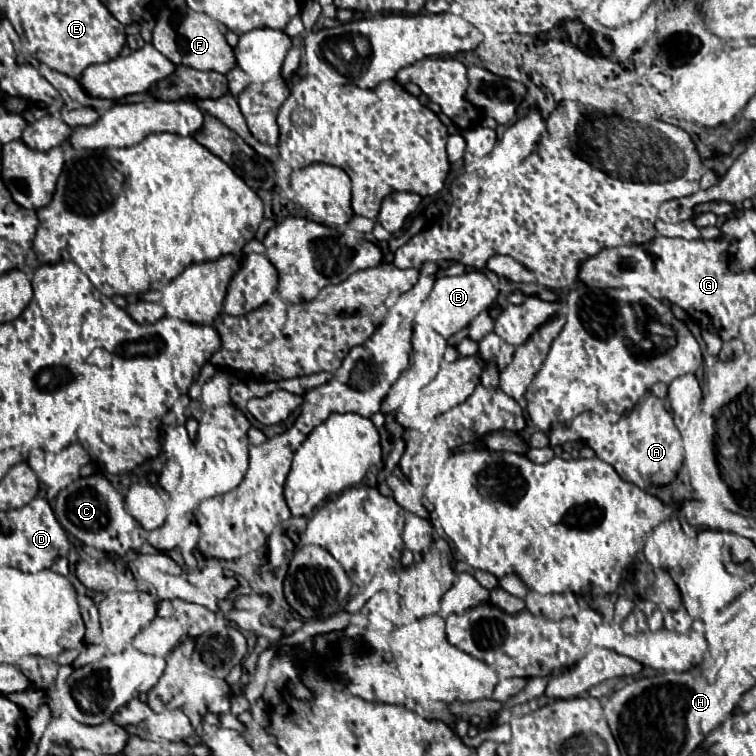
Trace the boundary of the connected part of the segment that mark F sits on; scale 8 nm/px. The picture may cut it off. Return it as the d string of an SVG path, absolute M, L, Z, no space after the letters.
M176 8L170 12L164 12L152 34L152 44L158 52L162 52L170 62L176 66L190 66L196 70L214 70L220 74L230 72L236 66L234 50L228 46L224 34L218 30L218 22L210 16L204 16L202 12L194 12L190 8Z

